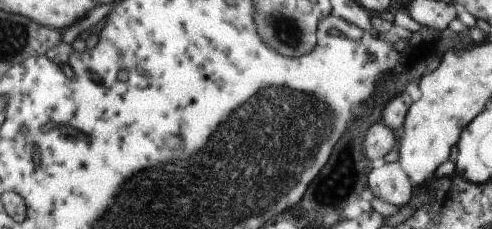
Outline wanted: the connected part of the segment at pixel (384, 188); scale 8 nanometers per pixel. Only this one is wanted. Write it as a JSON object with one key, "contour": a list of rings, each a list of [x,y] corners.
{"contour":[[[398,162],[382,163],[379,168],[374,168],[369,172],[369,189],[373,191],[376,198],[393,204],[397,208],[401,208],[412,198],[414,186],[412,181],[407,177],[407,174],[402,172]]]}

